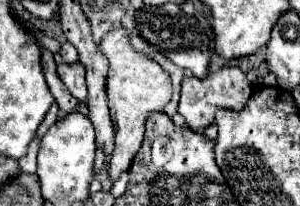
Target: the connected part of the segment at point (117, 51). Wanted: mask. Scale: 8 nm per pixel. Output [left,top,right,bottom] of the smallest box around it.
[101,31,171,181]

